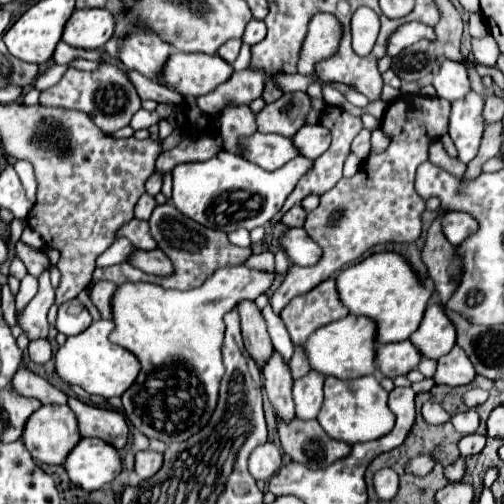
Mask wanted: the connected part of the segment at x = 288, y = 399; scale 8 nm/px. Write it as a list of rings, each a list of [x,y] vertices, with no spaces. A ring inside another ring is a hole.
[[[273,350],[269,360],[265,362],[263,376],[265,376],[267,396],[275,412],[281,414],[285,420],[293,418],[295,408],[293,408],[293,396],[291,396],[291,390],[293,390],[291,366],[285,362],[285,358],[277,350]]]

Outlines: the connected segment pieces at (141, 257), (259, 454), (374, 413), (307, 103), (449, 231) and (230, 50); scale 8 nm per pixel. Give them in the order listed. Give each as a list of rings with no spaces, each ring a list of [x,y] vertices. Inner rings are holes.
[[[135,250],[129,260],[131,266],[147,272],[147,274],[155,274],[155,276],[165,276],[173,272],[173,266],[169,262],[169,258],[165,258],[165,254],[161,250]]]
[[[265,442],[263,446],[255,448],[253,454],[249,456],[249,472],[255,480],[267,482],[279,468],[281,468],[281,450],[271,442]]]
[[[327,376],[325,380],[325,400],[317,420],[321,422],[323,430],[341,442],[357,444],[367,440],[377,440],[385,436],[395,426],[395,414],[387,404],[389,392],[379,384],[375,376],[355,378],[355,380],[341,380]]]
[[[285,92],[273,104],[267,104],[257,114],[257,128],[263,134],[275,132],[293,138],[295,132],[305,126],[305,118],[311,112],[311,98],[307,92]]]
[[[447,212],[443,218],[443,232],[451,244],[461,244],[477,232],[477,220],[467,212]]]
[[[233,38],[233,40],[227,40],[227,42],[219,48],[217,54],[219,54],[225,62],[233,64],[235,58],[237,58],[237,54],[239,54],[239,48],[241,48],[241,40],[239,40],[239,38]]]

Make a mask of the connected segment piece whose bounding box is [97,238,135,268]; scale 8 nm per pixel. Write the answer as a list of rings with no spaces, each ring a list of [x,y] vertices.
[[[125,238],[117,240],[109,250],[105,250],[105,254],[101,254],[97,258],[97,268],[105,268],[105,266],[111,266],[111,264],[125,262],[125,258],[129,256],[129,250],[135,250],[129,240],[125,240]]]

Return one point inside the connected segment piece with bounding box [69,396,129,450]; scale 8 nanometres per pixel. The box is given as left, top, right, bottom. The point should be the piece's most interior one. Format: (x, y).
(109, 425)

